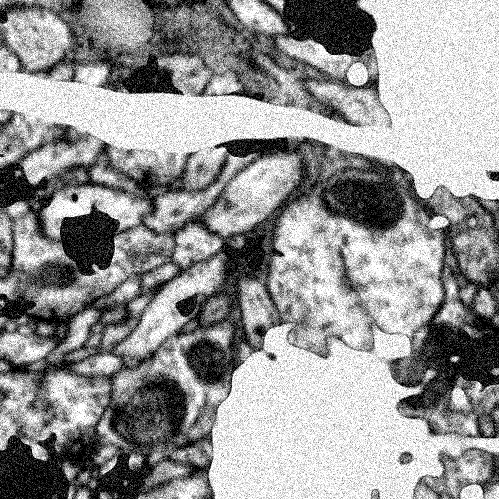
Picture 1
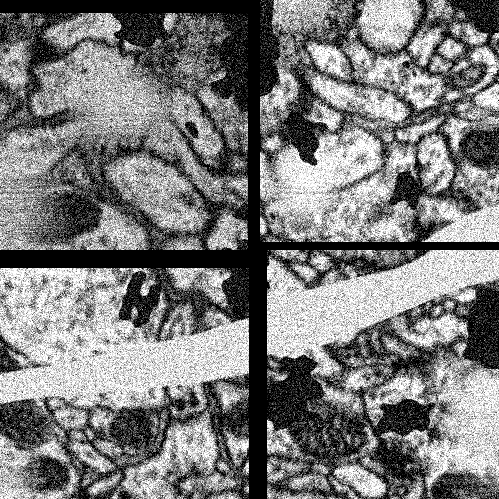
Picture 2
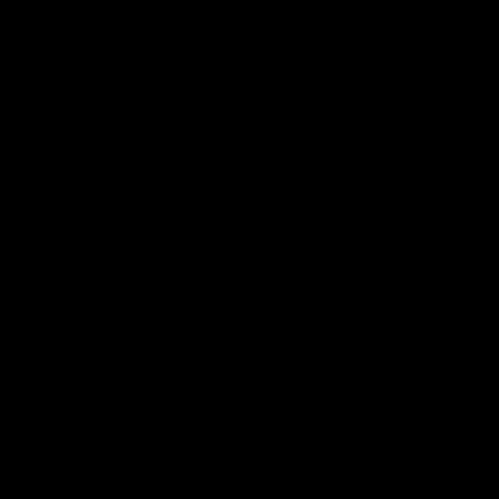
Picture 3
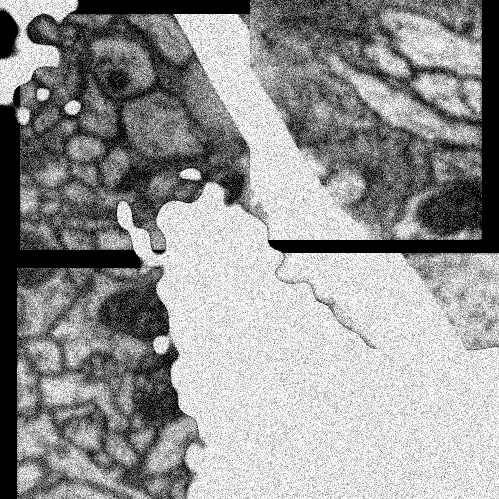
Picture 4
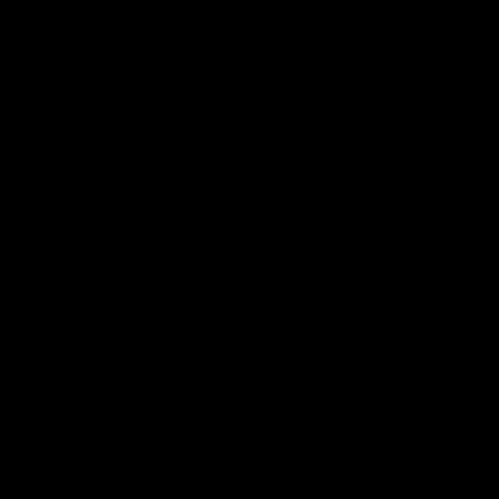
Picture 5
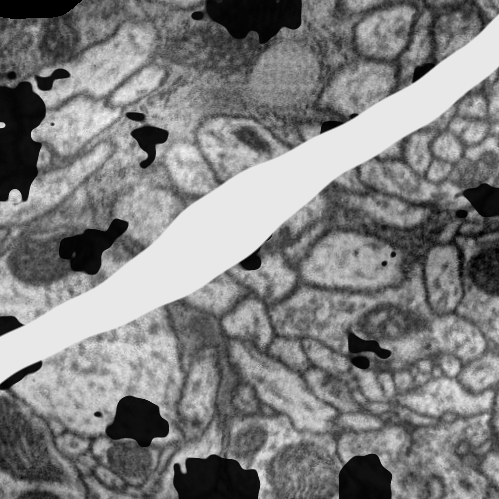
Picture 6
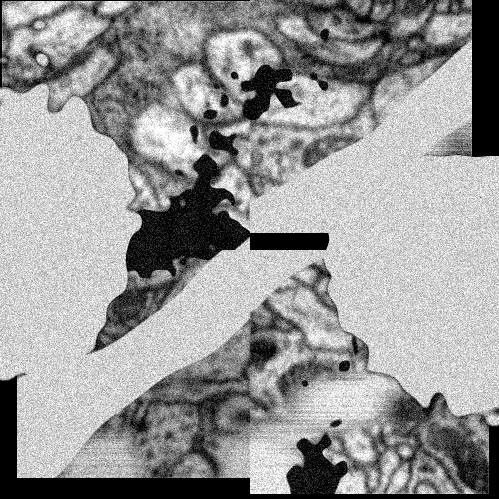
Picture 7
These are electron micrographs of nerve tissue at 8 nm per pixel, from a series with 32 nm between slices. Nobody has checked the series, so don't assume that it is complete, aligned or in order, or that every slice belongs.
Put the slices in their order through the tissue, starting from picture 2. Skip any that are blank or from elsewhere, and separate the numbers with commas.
2, 1, 6, 7, 4

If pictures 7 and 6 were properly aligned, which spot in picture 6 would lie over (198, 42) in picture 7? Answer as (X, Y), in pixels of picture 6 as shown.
(196, 129)

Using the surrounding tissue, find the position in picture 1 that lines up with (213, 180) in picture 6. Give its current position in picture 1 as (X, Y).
(182, 179)

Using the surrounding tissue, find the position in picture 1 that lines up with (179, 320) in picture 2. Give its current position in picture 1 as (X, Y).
(259, 301)

